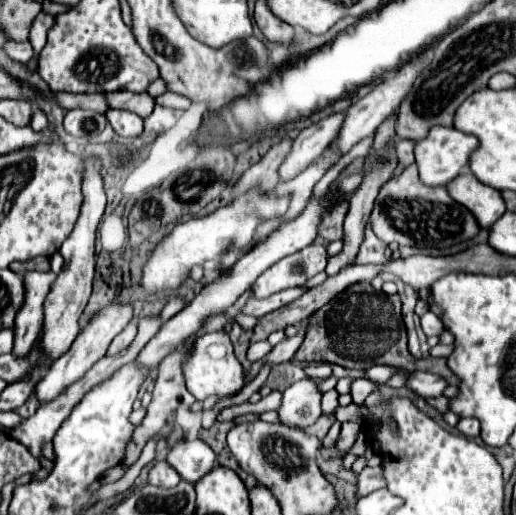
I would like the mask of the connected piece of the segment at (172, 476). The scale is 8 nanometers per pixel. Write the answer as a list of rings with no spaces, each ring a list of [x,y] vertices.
[[[162,460],[162,464],[154,464],[148,472],[148,482],[152,486],[160,486],[160,488],[174,488],[180,482],[178,472]]]

